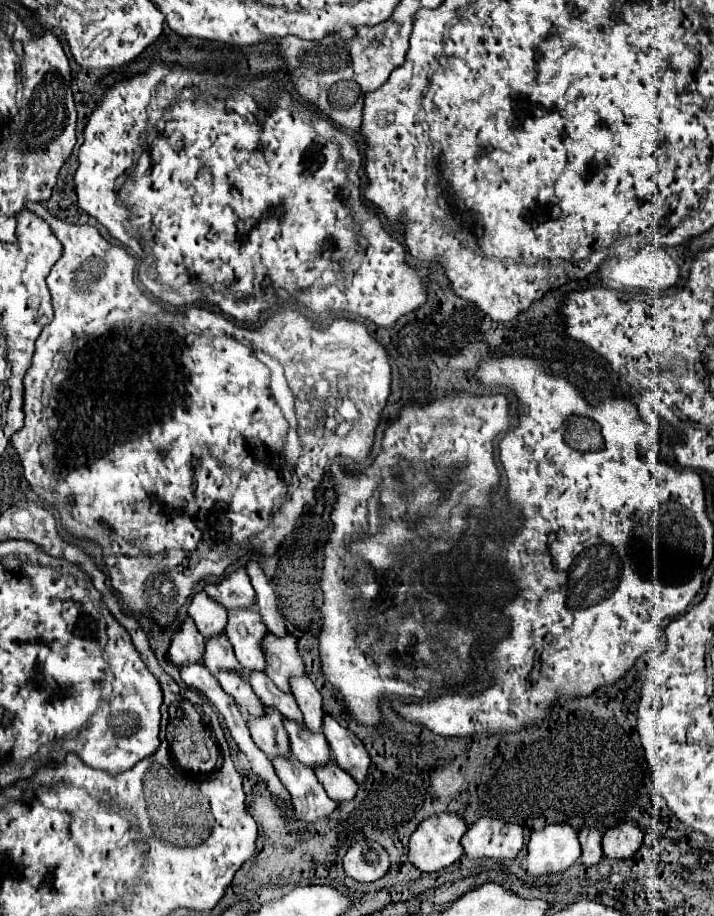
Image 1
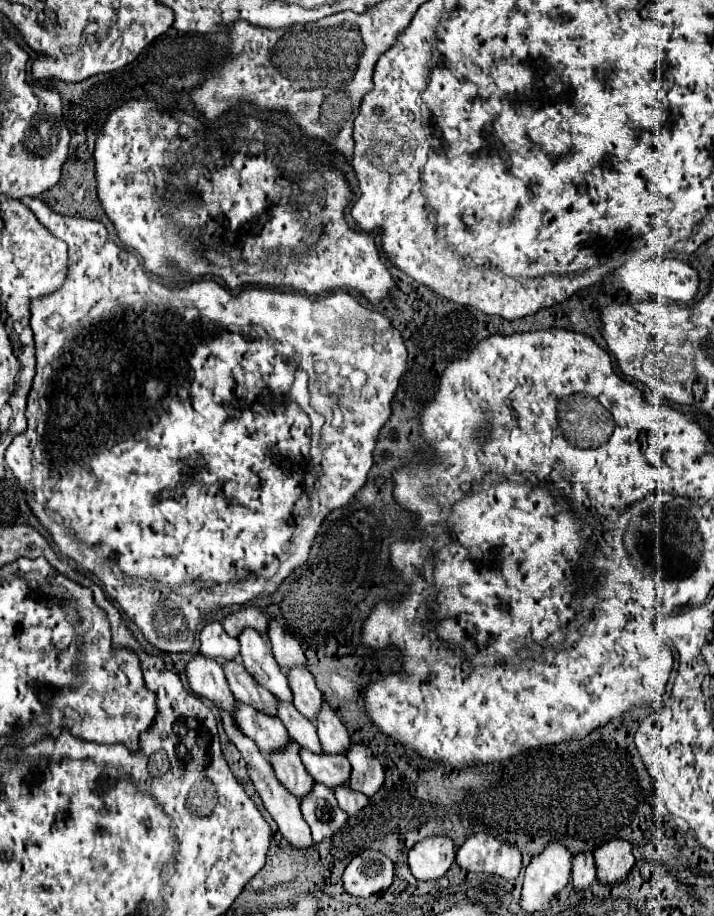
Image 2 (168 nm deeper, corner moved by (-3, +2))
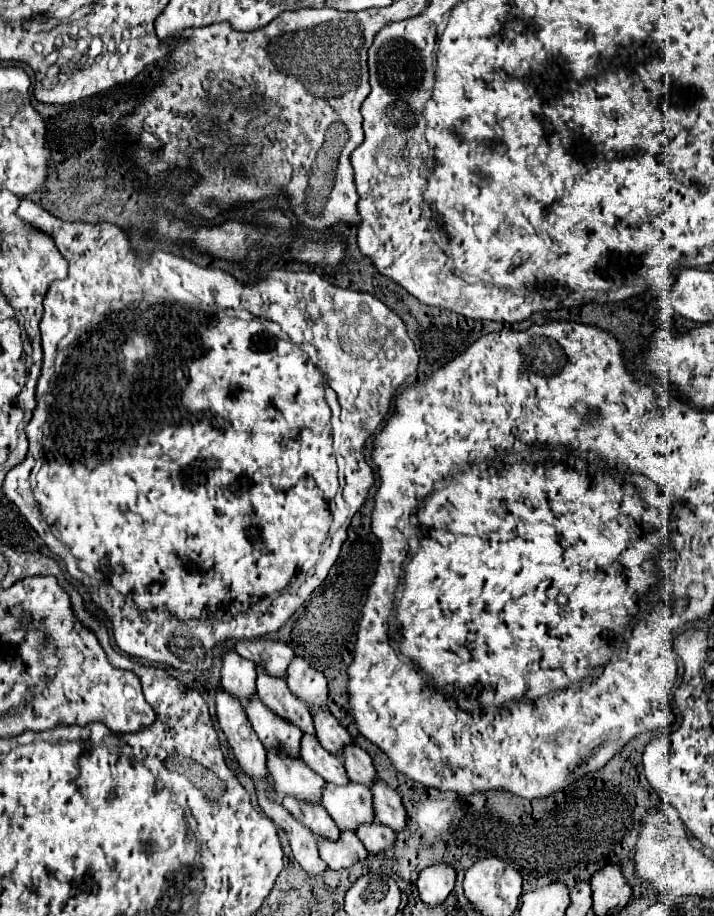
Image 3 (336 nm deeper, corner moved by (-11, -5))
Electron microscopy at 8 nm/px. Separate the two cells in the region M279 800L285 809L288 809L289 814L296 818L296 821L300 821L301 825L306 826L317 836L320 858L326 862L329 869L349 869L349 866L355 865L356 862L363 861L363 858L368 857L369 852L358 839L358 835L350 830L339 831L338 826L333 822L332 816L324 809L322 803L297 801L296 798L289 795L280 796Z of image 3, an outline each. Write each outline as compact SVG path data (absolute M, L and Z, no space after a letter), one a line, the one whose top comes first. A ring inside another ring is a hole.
M289 795L280 796L279 800L296 821L300 821L301 825L306 826L317 837L324 837L329 841L339 839L338 826L322 803L297 801Z
M350 830L339 831L337 841L317 837L317 848L320 858L331 870L349 869L349 866L363 861L369 853L358 839L358 835Z

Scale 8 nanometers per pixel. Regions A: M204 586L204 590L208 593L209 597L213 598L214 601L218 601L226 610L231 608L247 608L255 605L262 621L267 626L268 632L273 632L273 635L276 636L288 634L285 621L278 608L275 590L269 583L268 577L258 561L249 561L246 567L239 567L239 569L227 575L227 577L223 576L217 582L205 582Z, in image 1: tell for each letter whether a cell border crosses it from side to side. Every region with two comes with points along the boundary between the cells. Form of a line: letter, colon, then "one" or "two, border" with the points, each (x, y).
A: two, border (246, 567), (245, 569), (255, 594), (255, 604)

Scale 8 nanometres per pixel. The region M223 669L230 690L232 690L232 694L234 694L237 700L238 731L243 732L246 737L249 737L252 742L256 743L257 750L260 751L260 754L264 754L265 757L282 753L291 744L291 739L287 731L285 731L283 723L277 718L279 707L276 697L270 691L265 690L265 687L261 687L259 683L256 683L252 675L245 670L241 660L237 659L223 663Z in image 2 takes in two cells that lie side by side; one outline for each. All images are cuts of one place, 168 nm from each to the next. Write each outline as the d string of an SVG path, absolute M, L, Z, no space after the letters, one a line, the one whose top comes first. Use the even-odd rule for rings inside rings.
M241 660L223 663L223 669L237 702L252 707L252 710L277 718L279 715L278 700L270 691L265 690L265 687L256 683L252 675L245 670Z
M236 702L236 707L238 731L256 743L260 754L271 757L273 754L282 753L291 744L290 736L279 718L252 710L252 707L244 706L244 703Z

